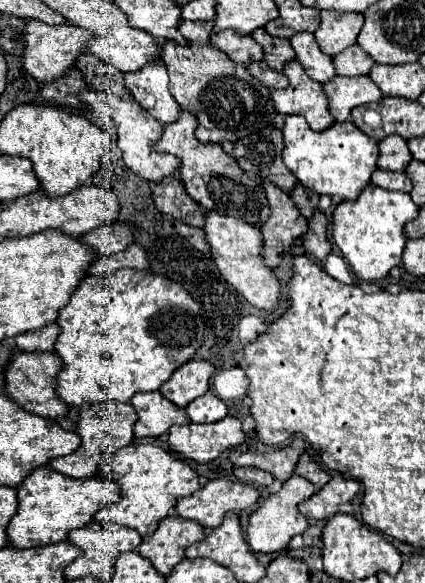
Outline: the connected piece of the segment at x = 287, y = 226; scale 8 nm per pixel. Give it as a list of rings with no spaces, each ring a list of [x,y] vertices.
[[[261,180],[261,188],[271,208],[271,216],[259,226],[263,236],[261,256],[263,264],[271,268],[277,266],[277,256],[283,252],[283,248],[291,246],[295,238],[307,232],[307,218],[299,214],[289,194],[271,184],[269,180]]]

